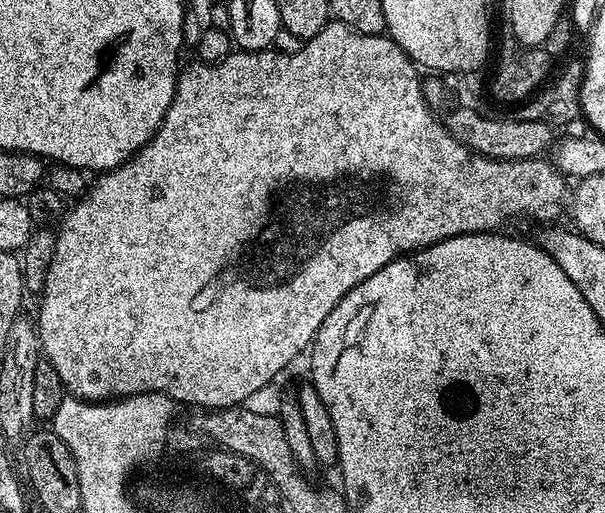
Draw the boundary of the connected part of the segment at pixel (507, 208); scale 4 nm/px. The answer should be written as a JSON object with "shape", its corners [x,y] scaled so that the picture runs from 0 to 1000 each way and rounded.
{"shape":[[[554,37],[544,39],[529,60],[516,74],[504,78],[496,97],[484,105],[473,105],[464,99],[383,99],[375,111],[364,119],[349,123],[322,123],[302,136],[291,152],[291,175],[288,193],[274,216],[271,236],[261,248],[261,255],[246,271],[238,285],[218,304],[217,310],[198,322],[193,329],[180,329],[177,337],[167,337],[144,363],[144,374],[124,394],[119,409],[116,405],[104,417],[98,433],[99,446],[91,448],[93,480],[89,481],[89,501],[83,505],[83,528],[76,528],[73,546],[73,565],[63,573],[66,587],[66,626],[63,624],[63,643],[66,655],[66,678],[71,694],[96,723],[96,739],[102,739],[107,760],[117,772],[129,774],[144,784],[187,784],[197,776],[228,770],[241,764],[271,766],[289,786],[304,789],[327,789],[334,801],[387,795],[402,791],[407,778],[418,770],[420,762],[431,760],[440,749],[458,741],[463,725],[494,692],[514,674],[516,663],[522,657],[526,637],[559,598],[562,585],[572,577],[580,563],[592,559],[598,544],[612,544],[618,528],[631,528],[638,513],[655,507],[656,501],[679,497],[689,485],[704,485],[709,478],[721,478],[726,470],[736,470],[745,462],[762,462],[772,454],[810,454],[831,448],[838,431],[853,431],[858,423],[881,423],[893,435],[912,435],[926,415],[926,398],[934,398],[932,353],[926,347],[926,337],[912,329],[906,310],[874,310],[869,314],[823,314],[818,306],[798,306],[795,298],[782,298],[774,285],[767,283],[742,251],[734,244],[732,234],[724,232],[722,222],[707,205],[707,195],[701,189],[701,168],[698,164],[696,136],[688,121],[666,103],[653,88],[648,74],[640,68],[598,68],[585,60],[572,45]]]}

